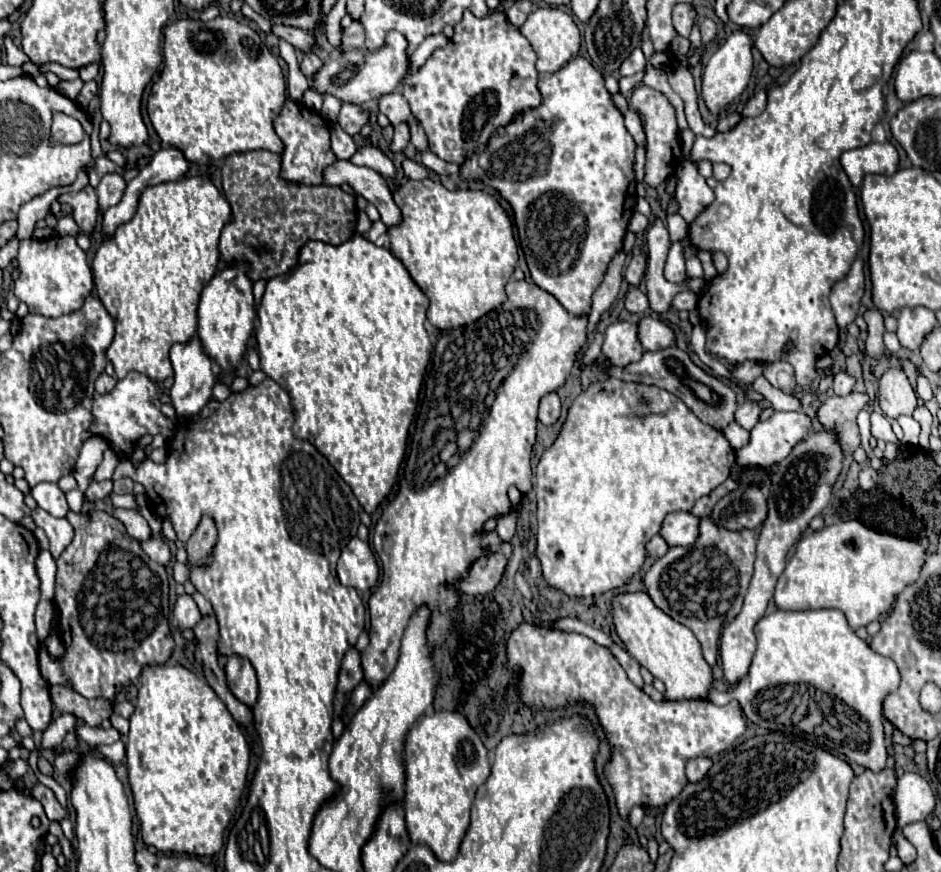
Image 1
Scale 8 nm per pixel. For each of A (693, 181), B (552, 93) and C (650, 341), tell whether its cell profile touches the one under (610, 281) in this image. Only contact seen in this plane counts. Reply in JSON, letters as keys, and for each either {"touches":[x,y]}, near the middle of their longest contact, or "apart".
{"A":"apart","B":{"touches":[602,280]},"C":"apart"}

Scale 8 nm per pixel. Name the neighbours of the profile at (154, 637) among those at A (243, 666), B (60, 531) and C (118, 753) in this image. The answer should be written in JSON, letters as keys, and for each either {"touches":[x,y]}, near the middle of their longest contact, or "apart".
{"A":"apart","B":{"touches":[71,540]},"C":"apart"}

